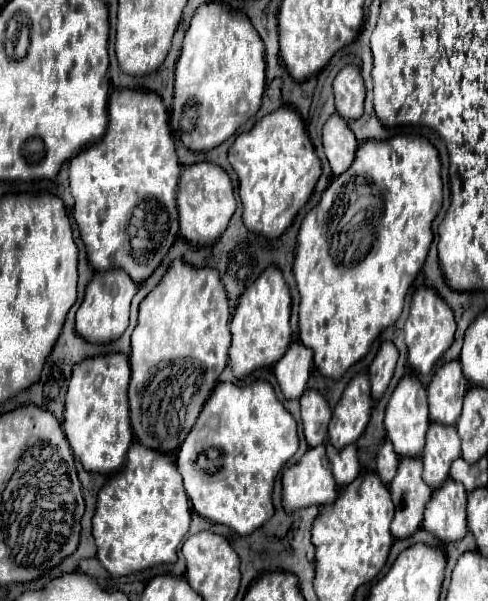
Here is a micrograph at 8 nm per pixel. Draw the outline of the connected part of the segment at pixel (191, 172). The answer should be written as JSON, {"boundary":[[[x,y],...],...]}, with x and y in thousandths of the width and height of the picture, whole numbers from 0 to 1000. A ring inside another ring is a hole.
{"boundary":[[[430,270],[377,276],[365,313],[365,356],[369,356],[369,389],[385,403],[410,409],[439,406],[455,393],[455,383],[463,383],[480,349],[484,349],[480,313],[467,290],[451,276]]]}

